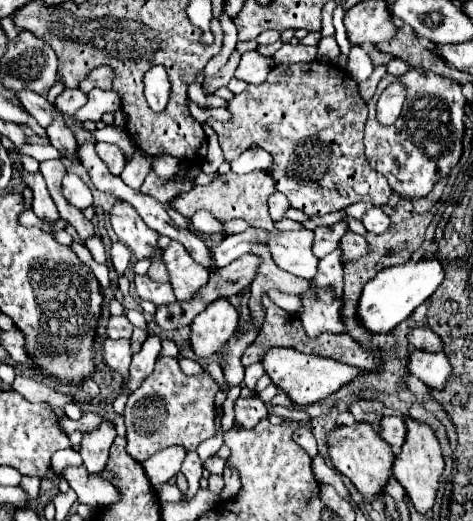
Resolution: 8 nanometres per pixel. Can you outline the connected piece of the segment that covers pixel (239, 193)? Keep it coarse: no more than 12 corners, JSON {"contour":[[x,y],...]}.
{"contour":[[264,170],[228,172],[178,194],[166,208],[190,218],[208,210],[270,232]]}

